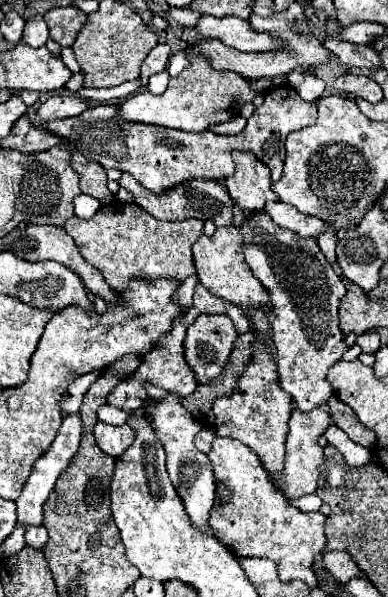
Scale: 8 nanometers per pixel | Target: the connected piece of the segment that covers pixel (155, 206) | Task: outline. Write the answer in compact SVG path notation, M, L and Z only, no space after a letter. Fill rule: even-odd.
M122 172L120 186L126 188L138 206L142 206L146 212L150 212L158 220L188 220L188 218L200 218L200 220L210 220L214 218L216 226L230 226L232 224L232 198L228 196L228 190L218 182L218 180L206 180L206 178L192 178L186 180L168 192L156 194L148 188L144 188L132 174Z

